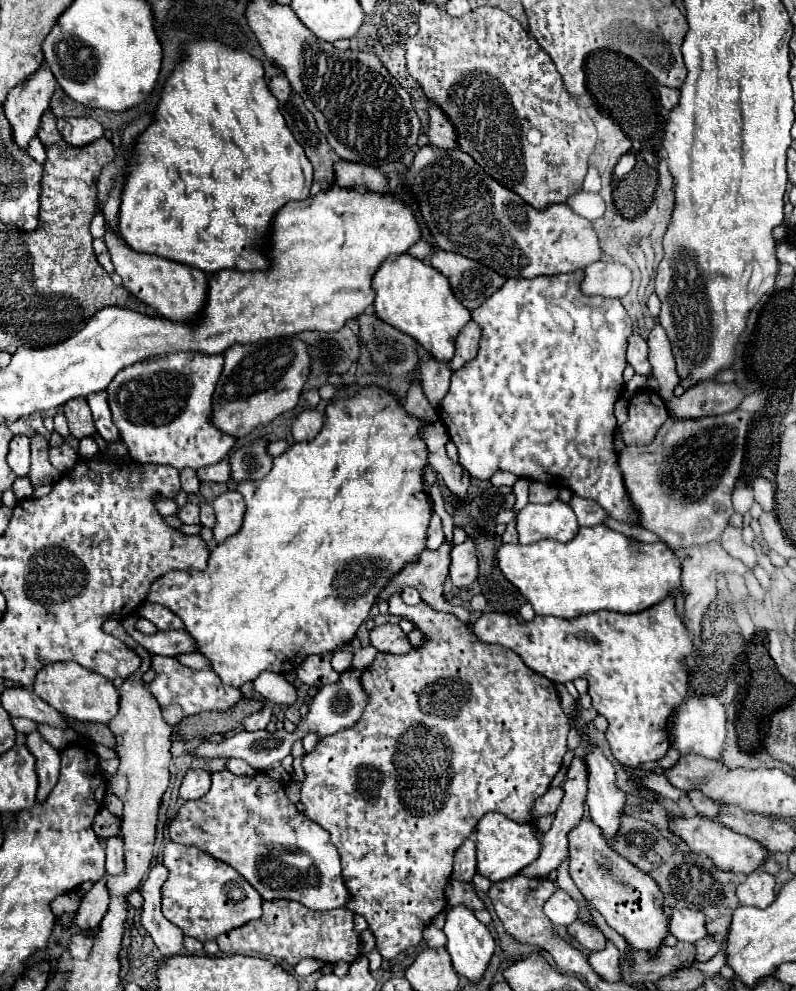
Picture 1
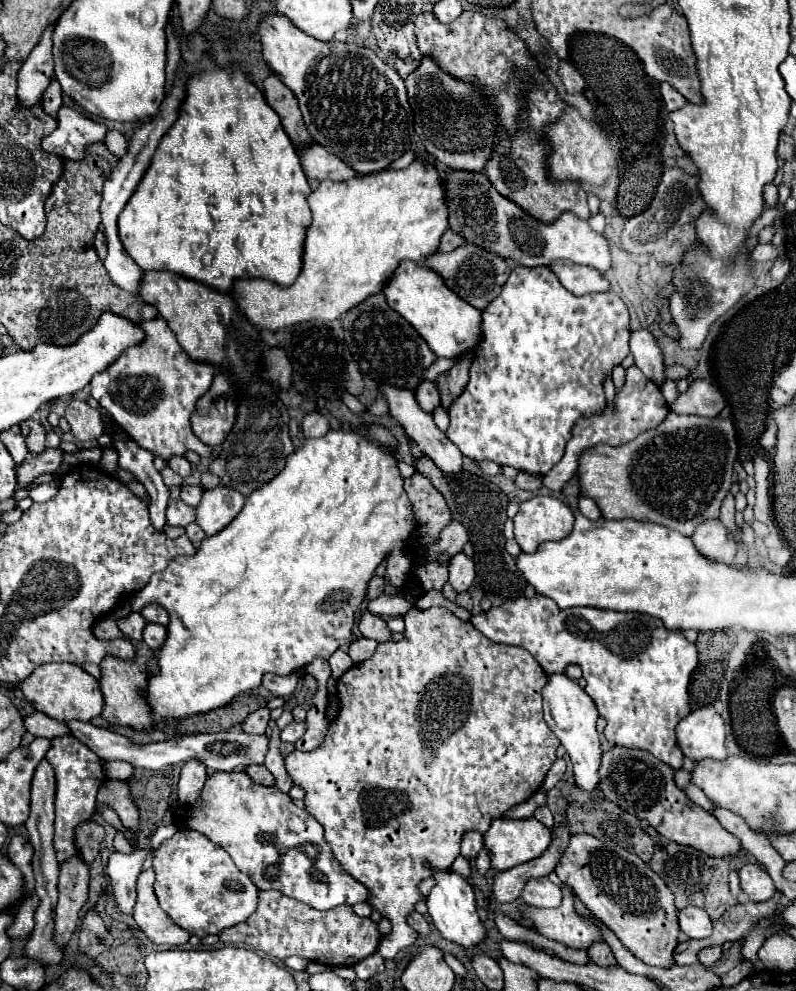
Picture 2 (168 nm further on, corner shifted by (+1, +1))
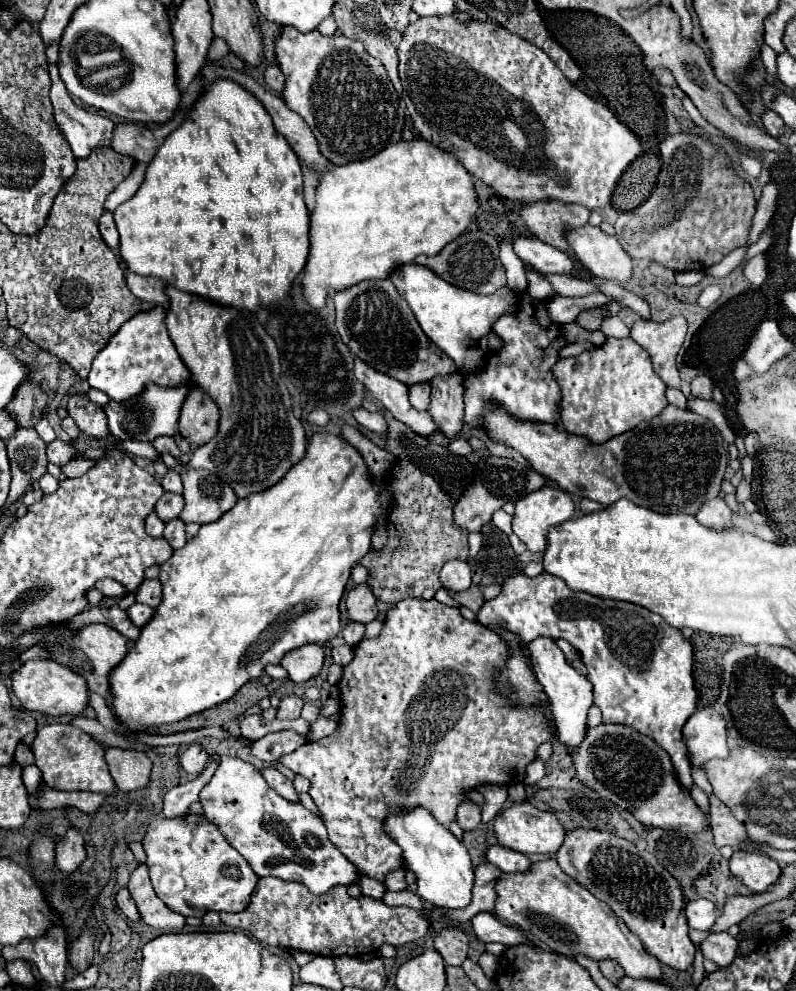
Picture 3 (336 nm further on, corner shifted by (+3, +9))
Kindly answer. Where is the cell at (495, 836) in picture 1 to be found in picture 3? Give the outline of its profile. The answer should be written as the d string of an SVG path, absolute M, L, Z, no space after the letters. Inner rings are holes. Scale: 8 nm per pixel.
M511 783L507 789L509 789L509 797L515 799L515 803L509 809L503 809L495 817L497 841L503 843L505 847L511 847L511 849L525 853L525 855L531 855L531 853L555 855L565 839L565 827L561 825L557 815L551 811L539 811L539 809L531 807L525 801L525 785L523 783Z

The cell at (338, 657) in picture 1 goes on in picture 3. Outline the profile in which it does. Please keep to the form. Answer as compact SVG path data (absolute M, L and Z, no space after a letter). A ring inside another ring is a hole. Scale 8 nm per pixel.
M341 645L341 647L335 647L333 649L333 663L345 667L345 665L351 663L351 659L353 659L353 647Z

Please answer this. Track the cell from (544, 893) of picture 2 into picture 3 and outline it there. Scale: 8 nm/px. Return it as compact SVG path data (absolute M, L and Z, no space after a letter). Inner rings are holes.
M499 843L487 847L487 861L493 863L495 867L499 867L501 871L505 873L515 873L515 871L527 871L531 861L523 855L523 853L517 853L509 847L503 847Z

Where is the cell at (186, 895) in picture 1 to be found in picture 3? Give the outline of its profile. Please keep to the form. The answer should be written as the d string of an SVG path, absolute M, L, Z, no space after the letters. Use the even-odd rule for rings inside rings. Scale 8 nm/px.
M185 815L175 819L153 819L143 839L147 867L153 889L159 899L185 917L203 917L207 911L243 911L257 885L257 875L251 865L233 849L215 823L203 815Z

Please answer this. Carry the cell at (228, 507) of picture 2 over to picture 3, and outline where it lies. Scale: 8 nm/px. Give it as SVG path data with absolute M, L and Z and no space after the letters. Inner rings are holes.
M161 455L161 459L183 479L185 507L179 515L183 523L213 523L237 503L233 489L207 469L189 469L181 459L173 455Z

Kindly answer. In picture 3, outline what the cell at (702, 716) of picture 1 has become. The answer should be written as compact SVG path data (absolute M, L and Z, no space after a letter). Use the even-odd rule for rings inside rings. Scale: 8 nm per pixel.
M711 707L697 709L683 727L683 737L689 747L693 767L703 767L713 757L727 757L727 727L725 719Z

